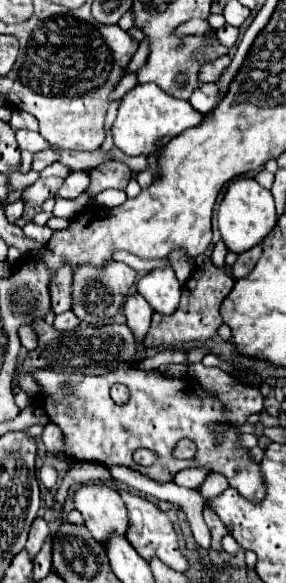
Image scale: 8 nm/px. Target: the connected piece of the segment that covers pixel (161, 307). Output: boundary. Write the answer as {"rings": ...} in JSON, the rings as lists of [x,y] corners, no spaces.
{"rings":[[[156,268],[148,272],[138,280],[136,288],[160,314],[172,314],[178,308],[182,286],[172,268]]]}

